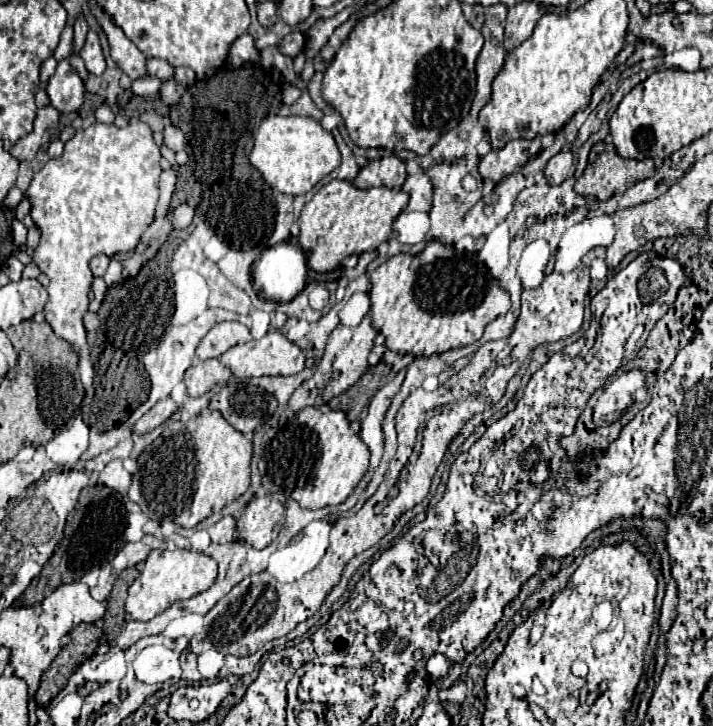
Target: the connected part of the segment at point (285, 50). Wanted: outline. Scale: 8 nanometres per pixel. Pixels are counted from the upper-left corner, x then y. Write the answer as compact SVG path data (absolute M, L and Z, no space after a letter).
M293 31L283 37L283 41L279 43L279 51L293 59L303 51L303 43L305 43L305 35L301 31Z

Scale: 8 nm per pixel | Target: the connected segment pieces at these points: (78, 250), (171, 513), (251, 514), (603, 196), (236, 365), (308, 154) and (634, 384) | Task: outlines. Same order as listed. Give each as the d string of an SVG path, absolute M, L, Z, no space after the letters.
M131 121L125 129L119 129L119 127L115 127L115 125L105 125L105 123L93 123L93 125L87 127L87 129L79 129L79 131L75 133L75 137L65 143L63 155L57 157L57 159L49 159L49 161L41 167L41 171L37 171L37 173L33 175L33 181L31 181L29 189L25 191L25 199L31 203L31 213L29 213L29 215L33 217L35 225L37 225L39 231L41 231L41 241L39 241L39 247L35 249L35 253L33 253L33 263L35 263L47 277L51 277L51 283L49 283L49 287L47 287L49 301L47 301L47 305L45 305L45 319L47 319L47 323L53 327L53 331L55 331L59 337L63 337L65 341L69 341L69 343L75 345L75 351L79 353L81 359L89 357L89 347L87 347L85 327L83 327L83 317L85 317L87 305L89 305L87 295L89 295L89 291L91 291L91 281L93 281L93 275L91 275L91 269L89 269L89 261L91 261L93 257L101 255L101 253L105 253L107 257L112 258L113 255L117 255L117 253L127 253L127 251L133 251L133 249L137 247L137 243L139 243L139 239L141 239L141 233L145 233L145 229L147 229L147 227L153 223L153 219L155 219L155 207L157 207L157 201L159 201L159 177L161 177L159 159L161 159L161 153L159 153L159 147L157 147L155 141L153 141L153 133L151 133L151 129L149 129L147 123L143 123L143 121Z
M203 411L189 421L173 421L163 433L139 455L137 473L129 489L129 499L141 507L141 511L155 521L171 519L181 527L195 527L203 519L219 513L225 505L241 497L249 489L249 463L251 463L251 441L243 433L235 431L219 411Z
M275 495L253 497L243 515L237 519L237 531L241 541L255 549L263 549L273 539L277 539L279 529L283 527L283 519L285 507Z
M601 141L597 147L591 149L589 155L589 167L585 169L585 173L575 181L575 191L583 197L595 197L599 201L607 201L611 195L615 193L625 193L627 185L631 183L631 187L643 179L649 179L655 175L655 167L653 167L653 159L623 159L615 153L615 147L609 145L609 141Z
M269 331L259 341L249 341L249 343L243 343L243 345L235 345L229 351L225 351L219 359L239 379L263 377L263 375L295 375L295 373L301 373L305 369L305 353L279 331Z
M267 115L255 131L255 145L249 161L271 187L295 197L309 193L325 175L337 169L341 163L341 153L333 135L325 131L315 119L295 115Z
M631 369L617 377L605 391L601 393L595 409L593 409L593 423L595 425L609 425L619 421L621 415L635 403L637 389L645 387L645 371Z

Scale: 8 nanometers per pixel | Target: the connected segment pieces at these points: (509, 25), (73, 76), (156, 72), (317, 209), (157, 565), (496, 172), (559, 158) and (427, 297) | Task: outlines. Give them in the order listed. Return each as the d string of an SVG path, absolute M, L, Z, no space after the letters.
M523 1L509 7L505 23L505 49L511 51L521 45L529 37L541 15L541 7L533 1Z
M65 59L59 61L55 75L49 79L47 95L57 111L71 113L81 107L85 95L85 83L79 77L77 69L73 69Z
M147 59L147 71L149 71L149 75L153 75L157 79L167 81L167 79L173 77L175 69L167 61L163 61L163 59Z
M331 181L323 185L313 199L303 207L299 217L299 245L307 253L309 267L325 273L341 265L349 255L375 251L393 233L393 221L407 207L409 195L401 189L357 189L349 181Z
M155 549L147 555L141 575L129 587L125 601L125 613L135 621L149 621L155 615L169 609L181 599L189 599L213 585L217 577L217 563L213 557L187 549Z
M513 139L503 149L489 151L479 161L479 173L483 179L491 179L493 183L499 183L507 175L515 173L515 169L523 167L529 159L533 159L539 153L539 139Z
M563 149L553 159L549 159L545 167L545 177L549 185L561 185L565 179L573 177L575 173L574 156L569 149Z
M429 241L419 255L395 255L371 273L371 325L385 335L385 347L395 353L409 353L415 357L441 355L451 349L475 343L481 339L485 327L511 309L509 293L503 291L497 279L491 277L487 267L475 253L459 253L439 241Z

